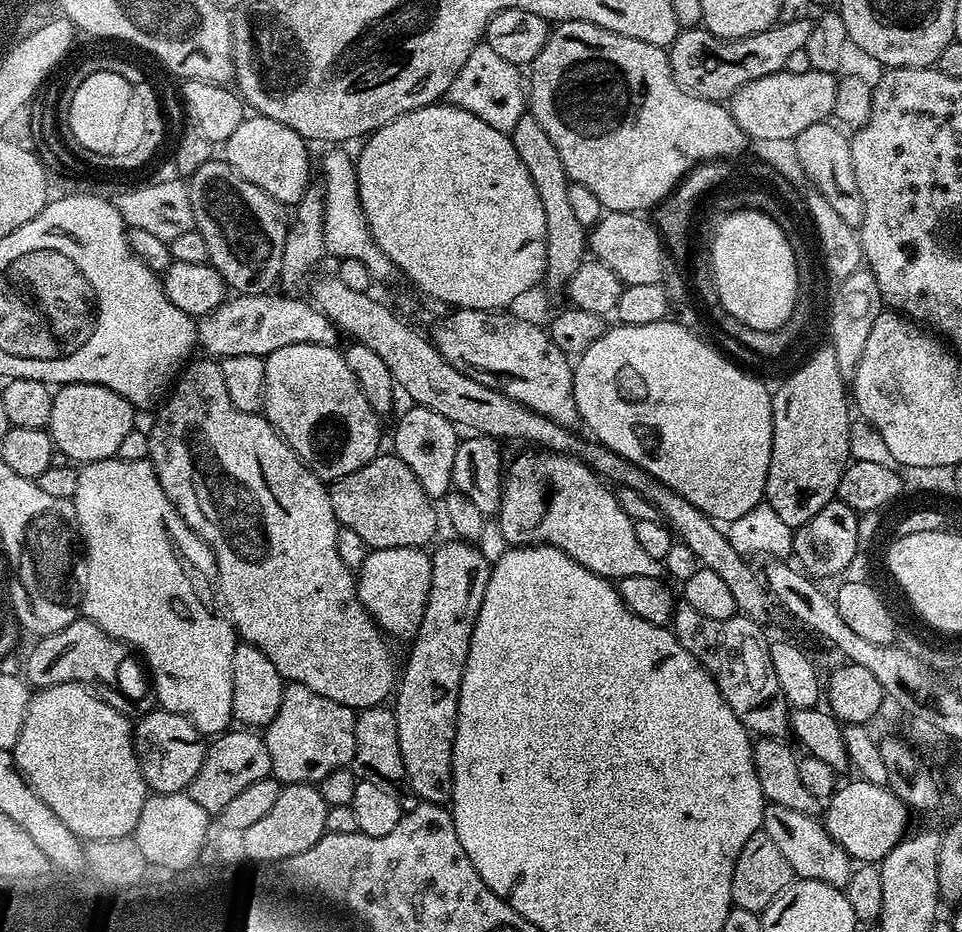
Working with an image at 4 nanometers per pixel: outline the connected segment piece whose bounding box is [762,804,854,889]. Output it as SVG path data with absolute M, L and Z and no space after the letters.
M768 804L764 809L762 831L778 845L779 852L790 862L793 873L802 880L826 882L835 888L845 889L852 876L854 861L848 851L829 834L817 817L798 814L787 806Z

